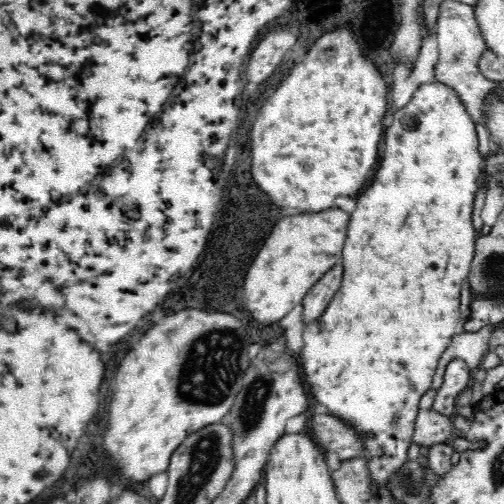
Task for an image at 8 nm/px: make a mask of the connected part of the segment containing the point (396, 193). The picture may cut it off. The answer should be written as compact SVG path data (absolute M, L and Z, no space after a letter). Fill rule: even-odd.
M434 81L424 82L413 92L411 99L399 111L392 114L392 126L384 132L384 146L386 150L380 154L380 166L372 178L374 184L358 196L358 206L350 214L348 236L344 244L344 280L336 296L332 298L324 316L314 324L304 326L304 350L300 352L300 364L304 368L306 382L310 386L310 394L322 406L326 406L332 414L338 414L344 422L350 422L362 435L365 449L363 457L368 461L371 480L374 484L386 484L392 473L396 472L408 460L408 448L413 442L415 420L419 412L420 397L433 384L433 378L442 353L448 348L452 337L462 332L460 317L460 297L464 280L471 269L473 256L476 254L475 229L472 220L473 205L476 200L483 174L485 159L478 149L478 135L472 117L468 114L460 96L450 86Z

